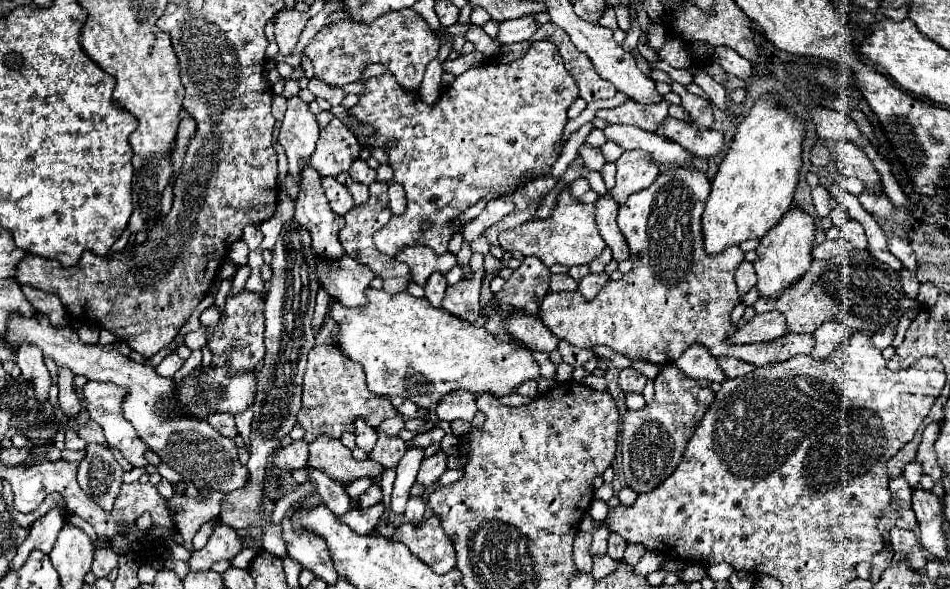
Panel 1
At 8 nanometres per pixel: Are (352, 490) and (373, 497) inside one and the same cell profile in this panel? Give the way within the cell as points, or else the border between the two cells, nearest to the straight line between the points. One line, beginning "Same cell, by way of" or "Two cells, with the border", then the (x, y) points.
Two cells, with the border (357, 498), (359, 498), (375, 481)

